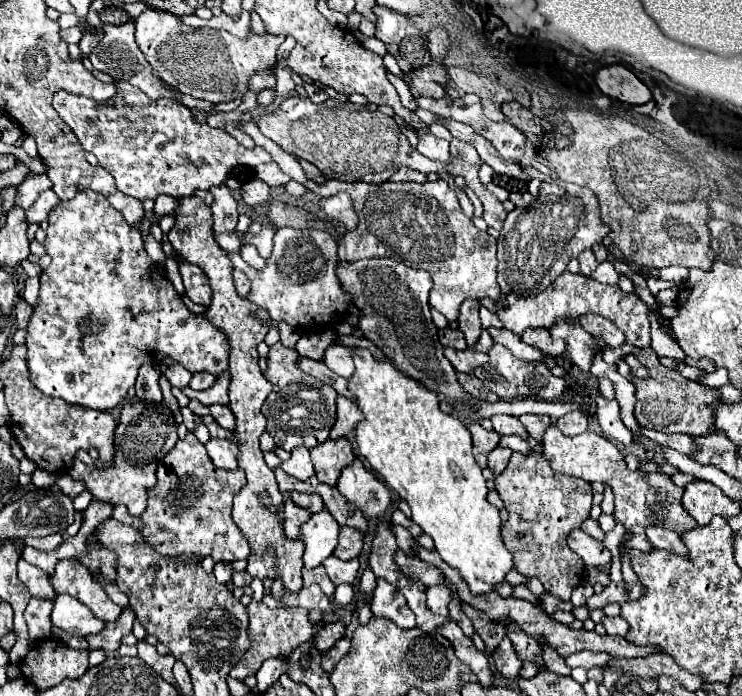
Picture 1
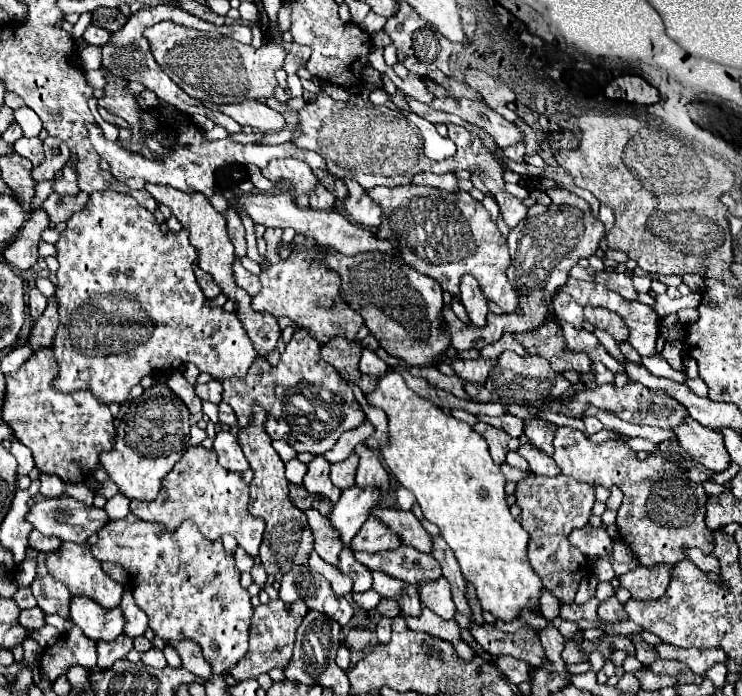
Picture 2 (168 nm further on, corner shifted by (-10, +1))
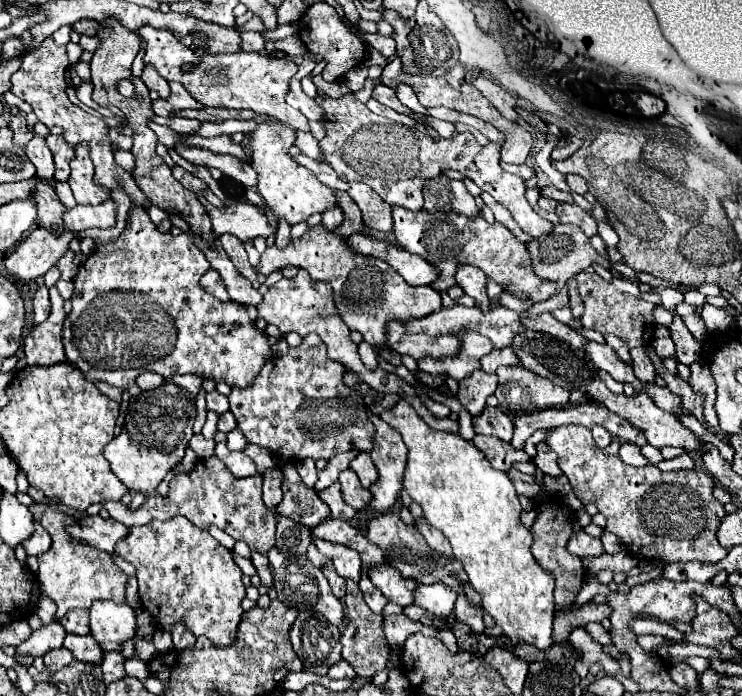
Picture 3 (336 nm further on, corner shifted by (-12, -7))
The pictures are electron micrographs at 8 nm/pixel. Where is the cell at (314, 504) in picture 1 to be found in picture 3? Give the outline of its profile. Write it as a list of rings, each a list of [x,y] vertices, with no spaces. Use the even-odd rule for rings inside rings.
[[[282,465],[280,471],[284,475],[284,483],[282,483],[284,499],[276,511],[282,517],[288,517],[310,529],[316,527],[318,523],[322,523],[324,517],[330,517],[328,505],[322,503],[322,499],[316,495],[316,491],[308,489],[302,483],[294,465]]]

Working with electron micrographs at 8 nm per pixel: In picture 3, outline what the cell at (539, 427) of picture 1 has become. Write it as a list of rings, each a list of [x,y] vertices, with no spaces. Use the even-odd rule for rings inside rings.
[[[538,443],[536,449],[538,449],[538,455],[536,455],[536,459],[534,459],[536,467],[538,467],[544,475],[560,477],[562,471],[560,471],[560,467],[558,467],[558,455],[556,455],[552,449],[548,449],[546,443]]]

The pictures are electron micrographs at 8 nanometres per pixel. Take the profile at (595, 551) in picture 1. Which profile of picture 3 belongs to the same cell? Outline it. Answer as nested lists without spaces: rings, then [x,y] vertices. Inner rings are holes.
[[[576,533],[568,539],[566,543],[566,549],[572,553],[572,555],[578,555],[578,557],[598,557],[604,553],[602,549],[602,541],[596,539],[596,537],[590,537],[586,533]]]

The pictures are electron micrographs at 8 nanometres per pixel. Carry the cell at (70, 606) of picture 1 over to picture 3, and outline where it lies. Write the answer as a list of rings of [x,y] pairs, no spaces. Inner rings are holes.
[[[96,601],[90,607],[90,629],[98,643],[124,643],[136,635],[136,613],[126,603]]]

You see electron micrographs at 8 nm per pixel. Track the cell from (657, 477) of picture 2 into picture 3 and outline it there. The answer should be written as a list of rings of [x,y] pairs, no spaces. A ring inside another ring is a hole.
[[[562,425],[550,429],[546,445],[558,453],[558,465],[568,477],[576,497],[582,503],[594,503],[608,519],[606,529],[620,537],[638,559],[664,559],[668,563],[700,561],[718,563],[726,557],[716,539],[716,531],[726,515],[720,501],[714,499],[714,477],[706,471],[670,471],[664,473],[652,465],[630,467],[618,455],[602,453],[590,429],[580,425]]]

